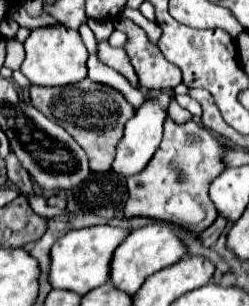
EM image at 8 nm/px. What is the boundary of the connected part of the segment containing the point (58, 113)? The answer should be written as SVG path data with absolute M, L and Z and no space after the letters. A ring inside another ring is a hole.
M83 79L73 85L65 87L37 87L31 85L29 89L31 105L35 105L43 115L47 115L51 121L57 121L67 127L67 131L73 135L73 139L87 151L91 171L95 173L107 173L111 167L111 161L115 157L115 145L123 137L123 127L127 119L135 113L131 105L125 101L121 93L115 89L95 83L91 79Z

